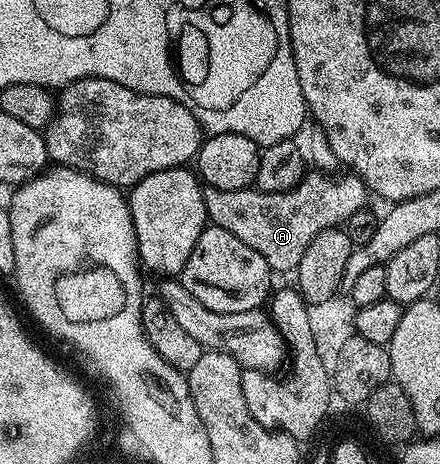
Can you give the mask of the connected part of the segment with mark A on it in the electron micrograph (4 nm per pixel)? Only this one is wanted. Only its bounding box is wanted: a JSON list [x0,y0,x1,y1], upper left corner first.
[205,173,370,273]

